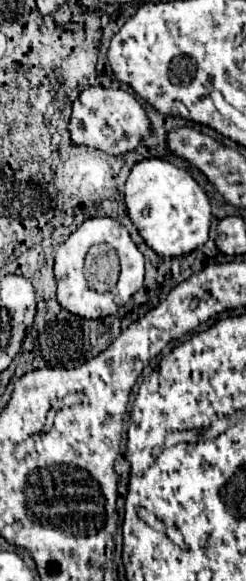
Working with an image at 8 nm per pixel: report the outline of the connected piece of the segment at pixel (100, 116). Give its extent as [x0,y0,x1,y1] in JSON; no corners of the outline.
[69,87,151,155]

